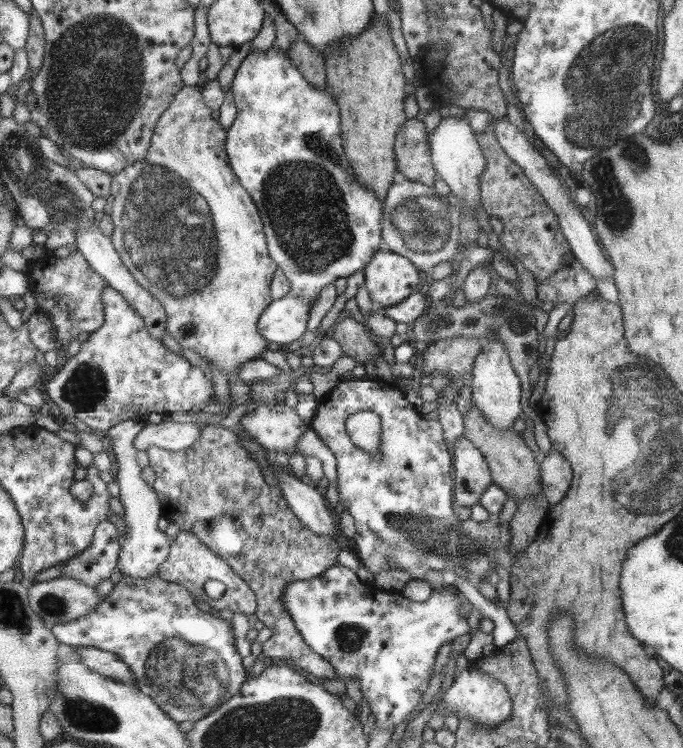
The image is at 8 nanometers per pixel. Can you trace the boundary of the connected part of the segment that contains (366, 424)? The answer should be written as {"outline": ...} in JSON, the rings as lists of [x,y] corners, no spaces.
{"outline":[[[362,411],[352,414],[347,418],[346,429],[347,433],[352,437],[352,442],[360,447],[360,450],[367,451],[367,453],[372,456],[377,456],[377,454],[379,454],[382,429],[381,418],[377,414],[374,414],[372,411]]]}

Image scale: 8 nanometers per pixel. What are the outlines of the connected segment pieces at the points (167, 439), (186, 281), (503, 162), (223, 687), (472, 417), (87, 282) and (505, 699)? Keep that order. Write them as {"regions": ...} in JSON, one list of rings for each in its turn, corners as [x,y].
{"regions":[[[[163,420],[158,424],[148,424],[136,435],[134,446],[146,449],[157,446],[164,450],[184,450],[199,439],[202,426],[194,423],[176,423]]],[[[184,85],[175,94],[173,101],[168,105],[167,110],[163,112],[155,126],[155,133],[152,135],[147,156],[144,157],[143,161],[129,166],[124,173],[121,172],[113,177],[112,194],[115,201],[111,216],[115,223],[115,230],[112,238],[118,253],[132,272],[133,278],[163,305],[167,317],[167,331],[182,347],[193,349],[208,363],[212,362],[219,366],[228,380],[231,381],[236,378],[234,374],[236,374],[238,367],[244,365],[245,362],[257,359],[264,349],[268,349],[267,339],[259,333],[259,320],[263,316],[264,310],[273,302],[270,288],[277,263],[271,258],[270,251],[266,250],[266,228],[259,207],[256,206],[251,194],[244,190],[243,185],[239,182],[239,177],[231,166],[227,155],[227,131],[220,126],[219,122],[212,120],[211,111],[206,100],[202,100],[200,90],[194,86]]],[[[489,125],[481,134],[476,133],[476,136],[487,160],[487,167],[479,178],[481,206],[490,217],[498,217],[502,221],[504,233],[498,236],[498,240],[504,250],[513,254],[531,272],[539,285],[560,270],[560,266],[564,266],[566,256],[572,252],[571,246],[560,228],[555,211],[547,205],[546,199],[527,177],[523,167],[502,150],[495,139],[493,125]]],[[[158,576],[124,577],[92,614],[67,623],[58,623],[52,629],[64,644],[75,647],[93,646],[119,654],[132,667],[134,685],[144,694],[151,695],[178,724],[186,721],[196,723],[214,712],[242,689],[247,676],[241,663],[242,658],[234,648],[230,624],[210,616],[210,613],[200,612],[194,604],[191,591]]],[[[472,402],[470,405],[471,407],[463,416],[463,435],[467,439],[471,439],[482,451],[491,469],[492,480],[500,485],[506,494],[511,494],[515,498],[517,506],[526,497],[535,497],[542,490],[540,484],[541,468],[536,462],[536,454],[525,445],[523,435],[513,426],[507,429],[497,429],[476,405]]],[[[79,250],[67,258],[58,258],[52,253],[30,263],[26,274],[32,280],[32,304],[54,320],[61,358],[66,358],[68,348],[80,334],[94,333],[107,323],[107,308],[104,295],[110,282],[98,274],[86,256]]],[[[470,662],[455,676],[452,685],[447,690],[439,691],[434,695],[434,699],[439,699],[439,705],[435,710],[438,714],[444,717],[456,716],[459,719],[468,719],[472,723],[482,724],[490,729],[508,721],[514,709],[513,698],[507,686],[500,679],[481,671],[478,664]]]]}

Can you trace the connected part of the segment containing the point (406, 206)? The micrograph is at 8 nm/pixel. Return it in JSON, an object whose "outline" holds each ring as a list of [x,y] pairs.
{"outline":[[[408,179],[392,183],[384,201],[383,238],[395,254],[404,255],[416,268],[424,270],[426,276],[440,262],[451,262],[460,244],[461,208],[452,205],[446,196],[440,196],[435,187],[427,187]]]}

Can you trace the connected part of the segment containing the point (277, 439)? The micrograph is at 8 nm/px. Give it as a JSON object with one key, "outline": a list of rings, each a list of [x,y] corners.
{"outline":[[[258,404],[240,419],[238,426],[273,455],[276,452],[289,455],[298,451],[296,441],[310,428],[310,424],[304,424],[295,409],[284,404],[272,408]]]}

